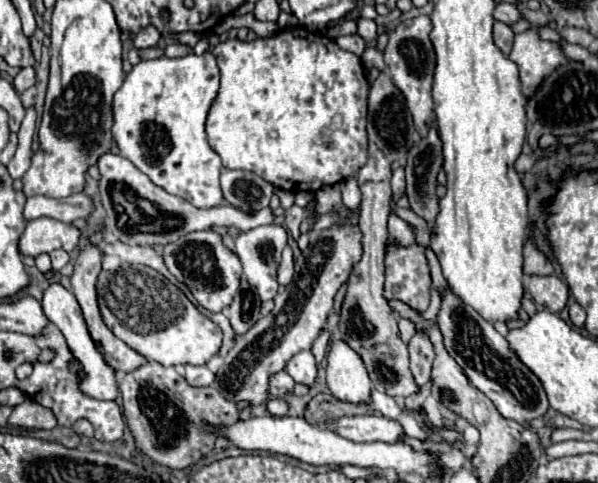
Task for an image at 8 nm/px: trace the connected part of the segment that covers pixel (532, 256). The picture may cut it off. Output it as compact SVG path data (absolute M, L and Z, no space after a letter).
M528 238L524 242L524 274L526 276L550 276L554 272L552 264L538 252L534 242Z

